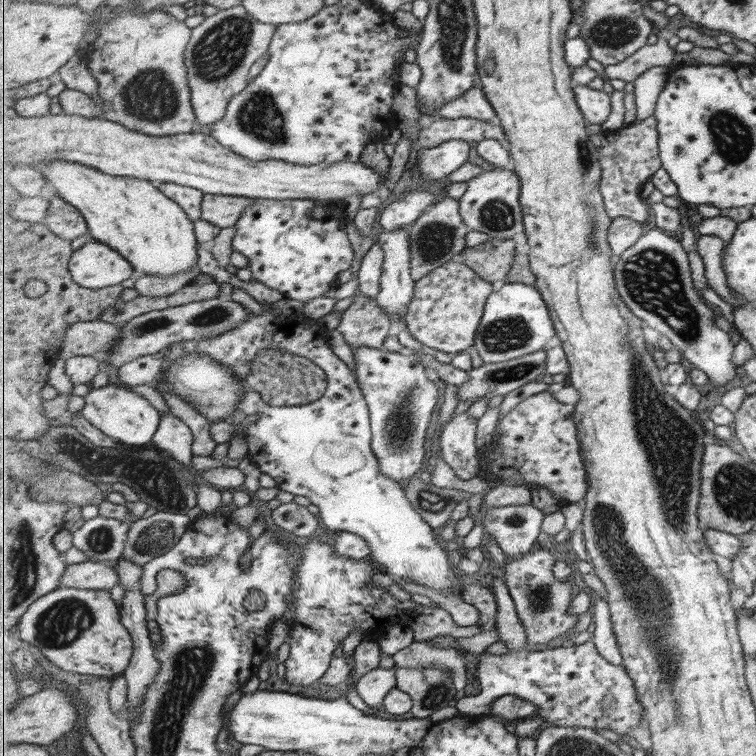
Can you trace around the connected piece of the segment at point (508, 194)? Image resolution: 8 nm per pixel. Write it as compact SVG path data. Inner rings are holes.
M495 168L492 171L482 172L477 177L470 180L466 193L460 198L460 213L465 224L479 232L484 232L489 236L499 240L509 240L515 238L519 232L525 232L524 210L520 203L522 182L520 175L509 168Z

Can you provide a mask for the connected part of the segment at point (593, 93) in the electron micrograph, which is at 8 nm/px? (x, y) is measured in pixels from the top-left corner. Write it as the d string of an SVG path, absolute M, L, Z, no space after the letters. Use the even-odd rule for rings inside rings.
M587 85L575 88L577 103L590 124L602 125L612 113L611 98L603 90Z

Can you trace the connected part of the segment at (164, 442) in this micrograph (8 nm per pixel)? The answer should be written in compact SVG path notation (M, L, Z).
M171 413L161 414L160 427L157 428L151 446L167 451L183 463L190 463L193 432L191 428Z

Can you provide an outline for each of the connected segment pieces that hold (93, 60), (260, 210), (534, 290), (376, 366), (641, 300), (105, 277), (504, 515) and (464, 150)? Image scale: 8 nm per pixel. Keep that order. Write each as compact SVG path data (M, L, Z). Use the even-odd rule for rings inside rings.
M125 9L122 13L113 13L108 25L104 28L103 32L100 34L97 40L91 43L89 48L85 48L83 56L88 58L88 67L92 72L92 75L97 79L100 84L98 92L100 99L105 104L104 105L104 117L107 120L116 122L120 125L126 125L134 131L139 131L154 137L169 136L176 134L187 134L195 132L198 120L196 119L196 112L193 106L191 106L191 87L189 86L189 81L187 80L187 69L186 65L186 50L188 49L190 41L192 40L192 29L193 26L185 24L183 21L177 20L173 14L169 12L163 12L161 9L149 11L147 13L132 13Z
M256 199L256 203L242 214L235 226L232 226L235 228L235 238L231 242L231 248L249 260L247 267L256 280L277 290L284 298L299 300L303 303L311 302L315 298L323 298L324 294L338 285L335 282L337 274L343 270L349 270L355 260L353 244L345 230L347 220L342 210L342 205L319 201L315 205L313 200Z
M502 283L497 286L485 306L484 318L477 334L476 350L484 364L508 362L545 350L556 335L556 326L537 286Z
M361 346L352 349L354 354L354 363L360 387L367 399L371 421L372 421L372 446L376 457L381 462L381 472L389 478L397 482L409 480L421 472L427 450L425 450L425 442L427 442L427 430L433 418L433 412L437 408L437 385L435 380L431 382L429 376L432 375L425 368L425 364L421 362L419 356L414 356L412 352L387 351L385 348Z
M657 227L647 229L640 240L620 256L615 273L616 287L627 307L651 329L668 337L685 363L704 371L711 379L710 384L719 388L737 378L738 367L733 364L737 342L715 324L715 312L693 286L689 254L676 234L667 234Z
M89 240L73 253L70 270L81 286L94 289L115 286L137 276L129 259L97 240Z
M532 503L493 507L482 517L481 524L502 553L509 559L525 555L541 536L546 514Z
M449 140L439 146L421 149L415 162L422 176L429 181L443 180L459 170L471 156L471 144L464 140Z

